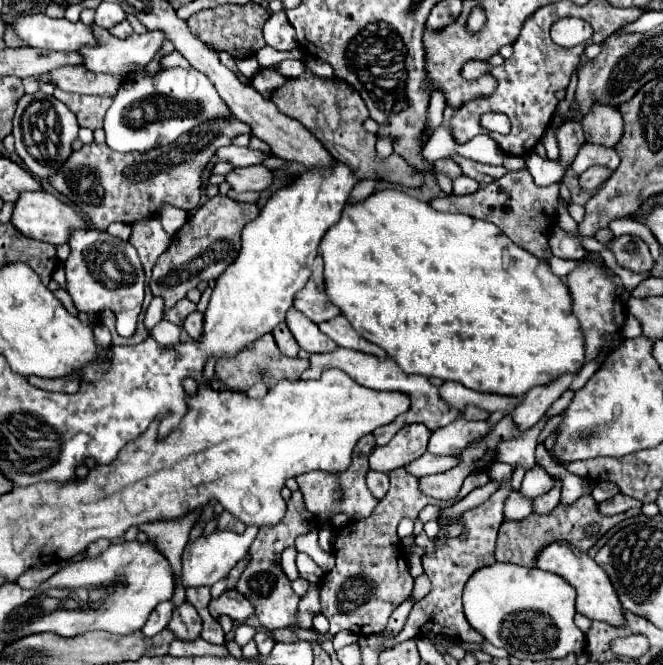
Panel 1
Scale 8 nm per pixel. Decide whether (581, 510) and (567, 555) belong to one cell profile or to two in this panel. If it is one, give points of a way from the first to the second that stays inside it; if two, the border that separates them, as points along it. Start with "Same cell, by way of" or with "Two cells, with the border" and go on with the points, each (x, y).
Two cells, with the border (536, 567), (535, 558), (538, 551), (541, 551), (551, 542), (566, 542), (578, 548), (582, 553), (587, 553)

